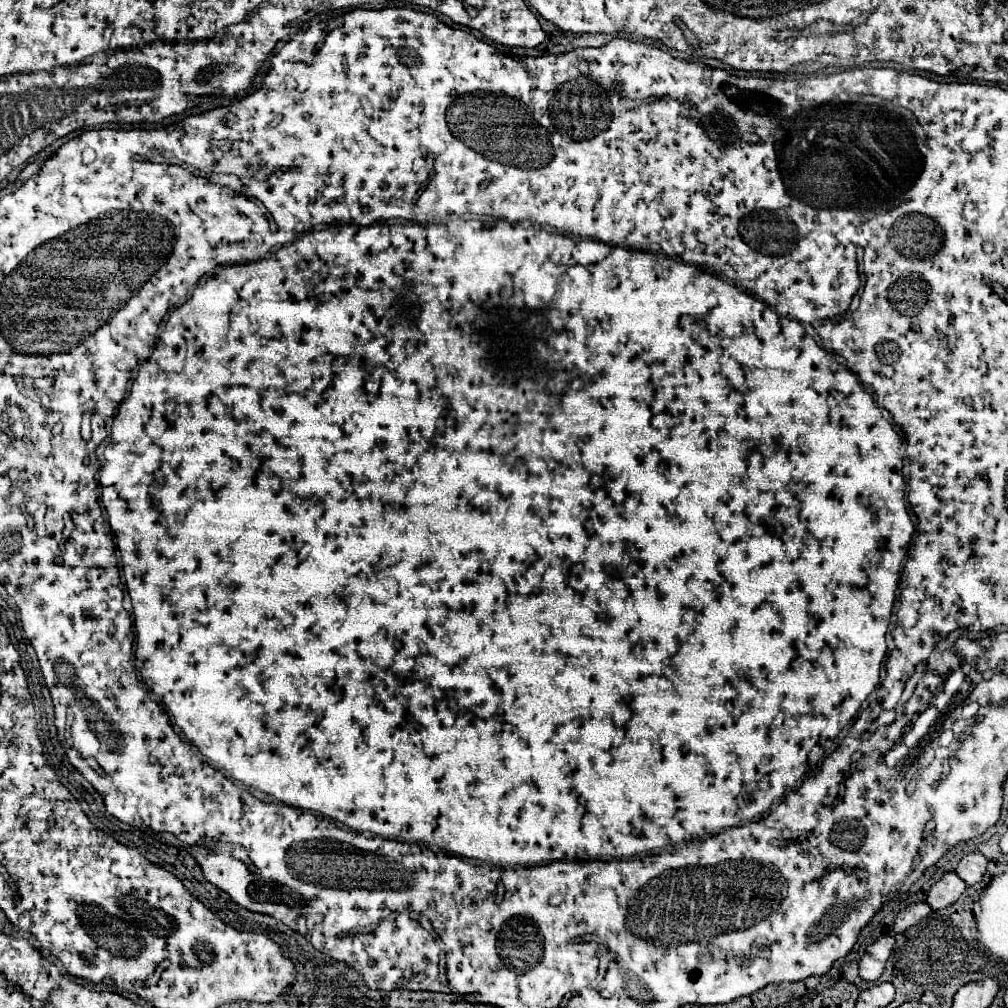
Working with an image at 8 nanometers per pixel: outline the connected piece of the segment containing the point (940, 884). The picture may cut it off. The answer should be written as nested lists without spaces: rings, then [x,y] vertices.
[[[945,873],[927,893],[927,903],[933,911],[945,909],[949,905],[953,905],[963,891],[967,889],[967,885],[955,875],[955,873]]]

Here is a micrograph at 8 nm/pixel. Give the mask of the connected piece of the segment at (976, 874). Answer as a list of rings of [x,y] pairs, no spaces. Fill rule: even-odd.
[[[967,853],[961,861],[959,861],[959,865],[957,865],[957,869],[955,869],[955,873],[967,883],[967,885],[975,885],[975,883],[979,883],[981,879],[983,879],[983,875],[985,875],[985,871],[987,871],[987,859],[981,855],[981,853]]]

